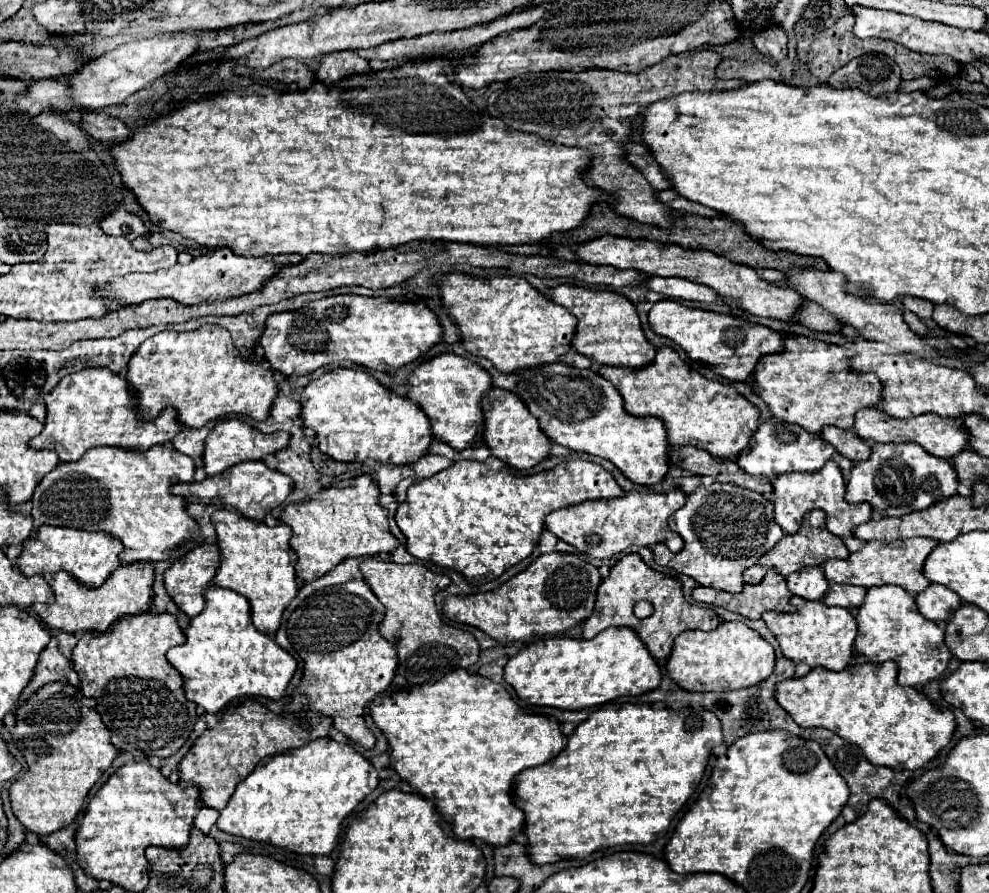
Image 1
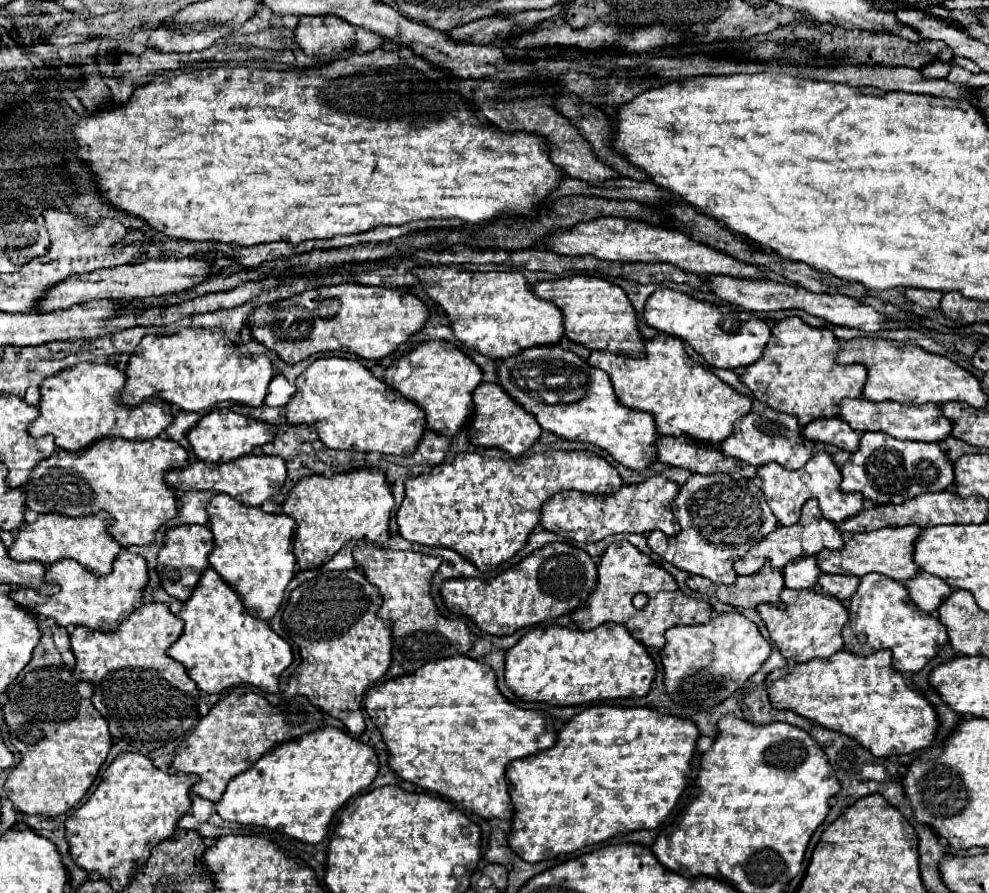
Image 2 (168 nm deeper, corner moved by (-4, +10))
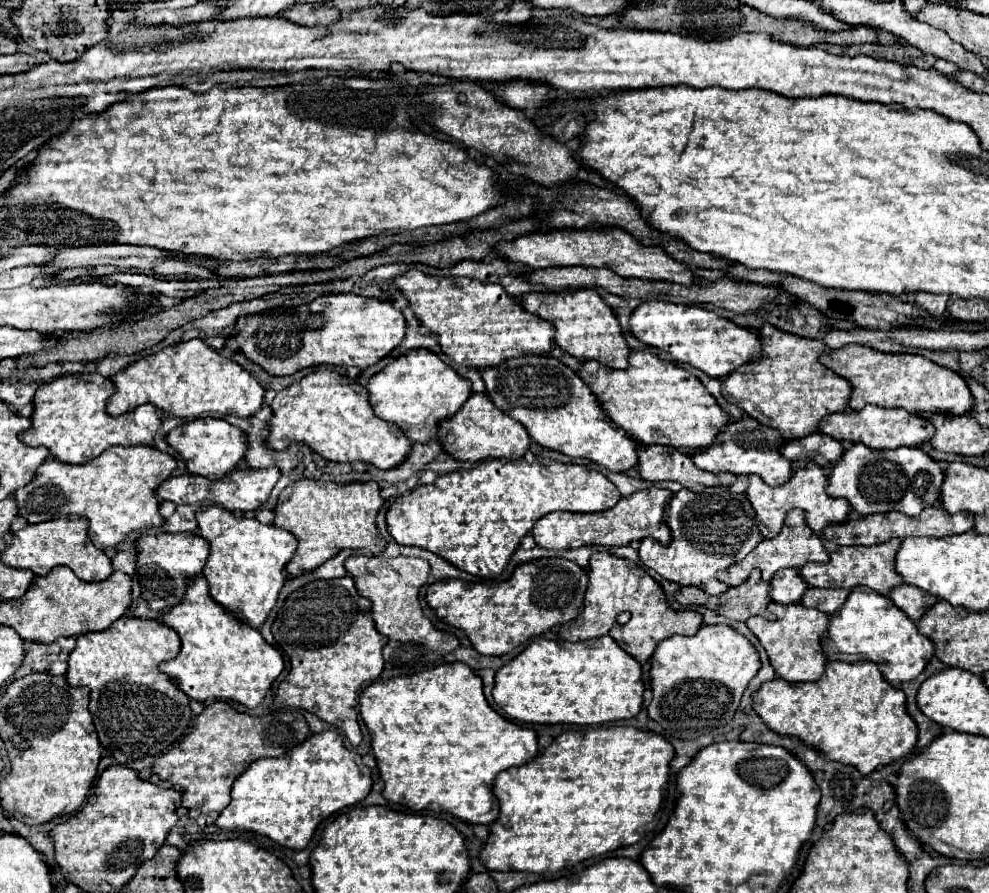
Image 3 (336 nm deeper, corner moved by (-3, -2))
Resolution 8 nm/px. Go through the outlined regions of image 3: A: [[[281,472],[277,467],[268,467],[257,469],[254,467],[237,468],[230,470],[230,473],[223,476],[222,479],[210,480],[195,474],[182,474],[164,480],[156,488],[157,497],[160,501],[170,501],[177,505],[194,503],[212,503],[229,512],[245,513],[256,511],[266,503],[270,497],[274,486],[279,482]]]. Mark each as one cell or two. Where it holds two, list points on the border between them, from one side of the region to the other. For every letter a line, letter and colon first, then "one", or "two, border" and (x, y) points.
A: one

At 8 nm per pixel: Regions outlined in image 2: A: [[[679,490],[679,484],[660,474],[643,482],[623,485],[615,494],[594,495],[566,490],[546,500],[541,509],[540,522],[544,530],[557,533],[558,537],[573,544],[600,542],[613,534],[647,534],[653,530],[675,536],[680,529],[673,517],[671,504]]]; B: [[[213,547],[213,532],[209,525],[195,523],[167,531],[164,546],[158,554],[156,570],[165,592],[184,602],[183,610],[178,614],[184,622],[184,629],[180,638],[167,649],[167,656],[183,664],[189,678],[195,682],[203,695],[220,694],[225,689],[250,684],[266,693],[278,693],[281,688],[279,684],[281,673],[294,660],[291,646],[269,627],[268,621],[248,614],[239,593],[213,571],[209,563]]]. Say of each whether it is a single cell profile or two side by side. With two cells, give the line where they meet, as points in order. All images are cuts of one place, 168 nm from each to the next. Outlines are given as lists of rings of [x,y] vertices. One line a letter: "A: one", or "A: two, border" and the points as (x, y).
A: one
B: two, border (209, 567), (202, 572), (196, 586), (184, 602)

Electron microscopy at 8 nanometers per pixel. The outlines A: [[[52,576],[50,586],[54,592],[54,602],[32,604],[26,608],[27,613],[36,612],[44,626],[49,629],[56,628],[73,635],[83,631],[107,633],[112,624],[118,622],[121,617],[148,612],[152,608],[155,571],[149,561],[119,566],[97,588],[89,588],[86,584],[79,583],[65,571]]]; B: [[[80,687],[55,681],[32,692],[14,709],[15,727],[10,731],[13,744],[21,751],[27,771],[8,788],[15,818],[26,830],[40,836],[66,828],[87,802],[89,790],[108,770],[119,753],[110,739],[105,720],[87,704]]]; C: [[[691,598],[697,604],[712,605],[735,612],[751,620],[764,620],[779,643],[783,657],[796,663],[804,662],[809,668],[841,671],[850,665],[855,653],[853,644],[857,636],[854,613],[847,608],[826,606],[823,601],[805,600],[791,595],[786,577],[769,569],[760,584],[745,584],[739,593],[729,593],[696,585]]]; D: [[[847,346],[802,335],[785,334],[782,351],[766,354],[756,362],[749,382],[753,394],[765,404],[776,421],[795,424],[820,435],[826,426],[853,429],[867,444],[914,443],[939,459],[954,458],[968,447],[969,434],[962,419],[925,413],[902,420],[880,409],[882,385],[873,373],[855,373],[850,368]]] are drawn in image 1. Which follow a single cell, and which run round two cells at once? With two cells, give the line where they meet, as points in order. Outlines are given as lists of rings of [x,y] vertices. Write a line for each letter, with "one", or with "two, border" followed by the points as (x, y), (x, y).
A: one
B: one
C: two, border (792, 595), (789, 602), (795, 608), (793, 611), (768, 610), (760, 618)
D: two, border (879, 407), (858, 409), (851, 423), (852, 428)

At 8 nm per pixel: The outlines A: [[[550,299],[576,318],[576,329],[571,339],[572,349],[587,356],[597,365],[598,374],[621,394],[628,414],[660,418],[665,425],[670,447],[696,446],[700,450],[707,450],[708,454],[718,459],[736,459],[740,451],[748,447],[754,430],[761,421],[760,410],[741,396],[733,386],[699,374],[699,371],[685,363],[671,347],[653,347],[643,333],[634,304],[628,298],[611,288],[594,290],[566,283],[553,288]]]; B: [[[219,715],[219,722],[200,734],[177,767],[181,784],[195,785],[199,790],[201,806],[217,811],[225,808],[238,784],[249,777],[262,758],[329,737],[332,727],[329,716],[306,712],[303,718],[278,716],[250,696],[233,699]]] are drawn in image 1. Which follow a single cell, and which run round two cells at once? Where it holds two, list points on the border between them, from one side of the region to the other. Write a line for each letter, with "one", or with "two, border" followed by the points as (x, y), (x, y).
A: two, border (656, 348), (652, 360), (638, 368), (608, 364), (597, 366)
B: one

